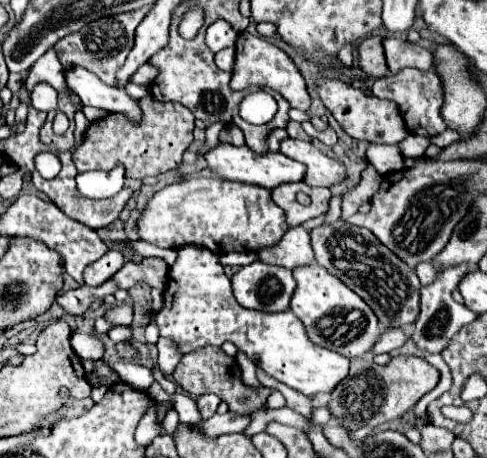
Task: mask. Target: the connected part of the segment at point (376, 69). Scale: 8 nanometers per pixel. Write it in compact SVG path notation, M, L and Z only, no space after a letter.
M371 34L371 36L367 36L367 40L363 40L359 44L359 60L361 60L359 68L375 80L389 74L389 68L385 64L381 34Z

